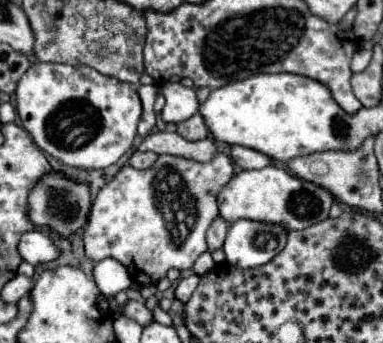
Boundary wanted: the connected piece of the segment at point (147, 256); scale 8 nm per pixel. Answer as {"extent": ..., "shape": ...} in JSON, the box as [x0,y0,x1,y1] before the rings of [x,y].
{"extent":[84,153,232,285],"shape":[[[218,153],[210,163],[196,163],[192,159],[180,159],[174,155],[160,155],[150,171],[118,171],[118,175],[100,189],[92,203],[90,221],[84,229],[84,253],[92,261],[106,257],[118,259],[130,273],[136,285],[156,285],[166,277],[168,269],[190,269],[200,253],[208,251],[206,231],[218,215],[216,195],[232,179],[232,159]]]}

